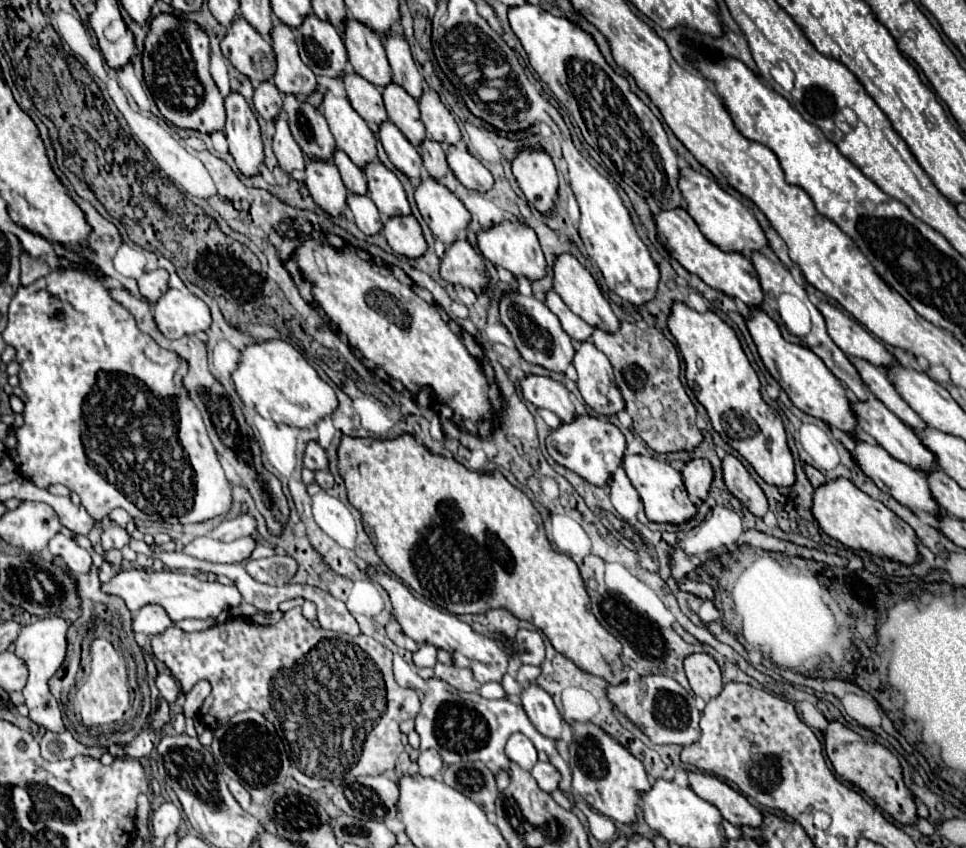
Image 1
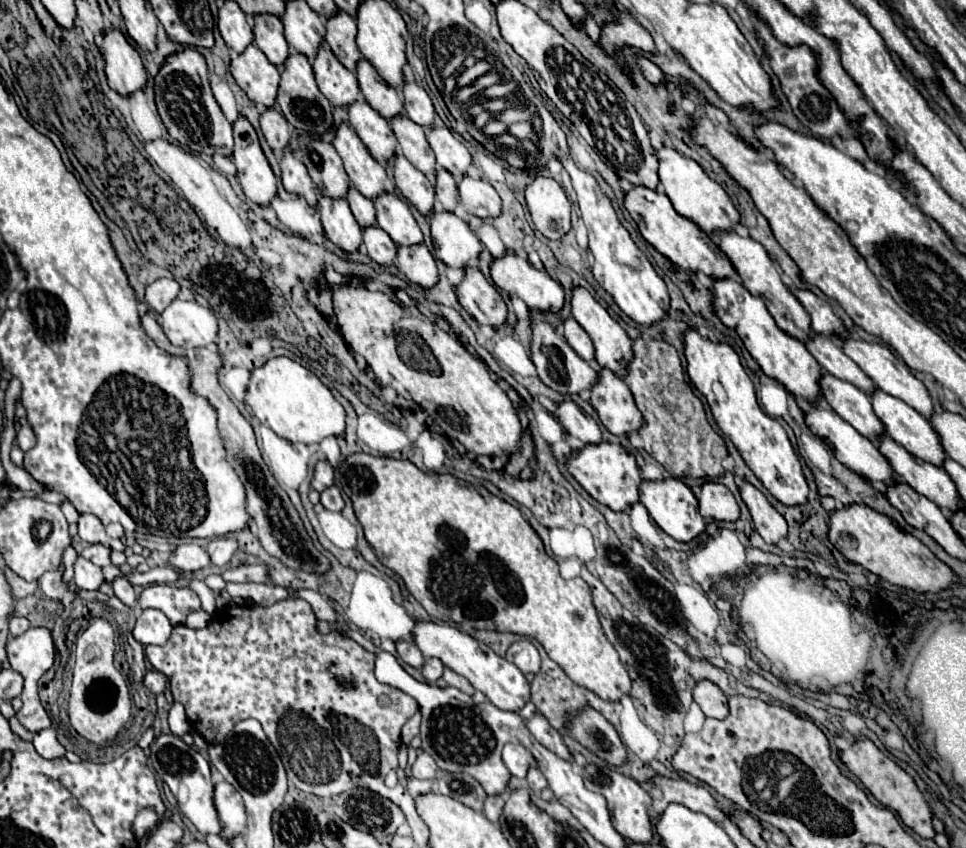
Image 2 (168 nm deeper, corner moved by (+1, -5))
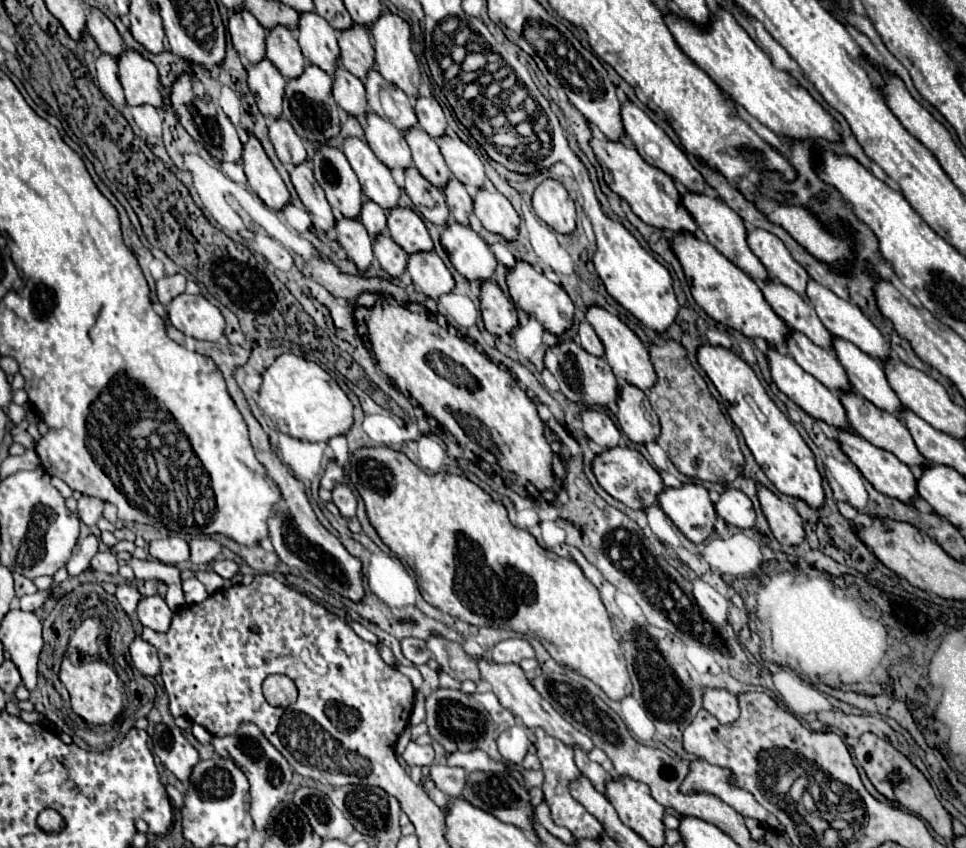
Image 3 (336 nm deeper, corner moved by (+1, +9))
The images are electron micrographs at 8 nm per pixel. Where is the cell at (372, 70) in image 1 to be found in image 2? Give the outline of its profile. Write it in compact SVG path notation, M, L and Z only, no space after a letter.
M362 58L358 62L356 76L358 76L358 84L360 84L360 90L362 90L364 98L366 98L366 102L382 118L386 118L390 122L392 118L404 114L404 100L402 100L402 96L378 76L378 72L374 70L374 66L368 60Z

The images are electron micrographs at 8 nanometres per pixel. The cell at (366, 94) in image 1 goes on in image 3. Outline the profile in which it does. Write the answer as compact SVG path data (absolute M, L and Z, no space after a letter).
M366 112L362 128L368 146L388 168L406 168L412 164L404 134L394 128L394 124L380 118L376 112Z

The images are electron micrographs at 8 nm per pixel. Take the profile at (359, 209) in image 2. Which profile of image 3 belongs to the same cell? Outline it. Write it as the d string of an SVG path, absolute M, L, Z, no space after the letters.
M364 200L362 202L362 212L360 212L360 222L366 226L366 230L370 232L370 236L374 238L378 232L386 230L386 212L374 204L372 200Z

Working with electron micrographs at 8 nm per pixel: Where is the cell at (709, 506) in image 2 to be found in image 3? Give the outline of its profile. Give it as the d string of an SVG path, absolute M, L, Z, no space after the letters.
M726 486L714 506L716 512L736 528L752 528L756 522L756 512L750 498L738 488Z

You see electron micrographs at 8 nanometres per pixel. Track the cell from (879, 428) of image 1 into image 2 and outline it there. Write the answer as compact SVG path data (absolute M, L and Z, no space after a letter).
M824 372L818 380L820 394L832 406L832 410L842 416L850 426L854 426L862 436L868 440L878 440L884 426L876 418L868 394L864 394L860 388L856 388L850 382L844 382L828 372Z

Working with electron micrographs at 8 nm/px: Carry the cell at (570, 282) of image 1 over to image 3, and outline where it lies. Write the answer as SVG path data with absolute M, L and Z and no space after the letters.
M588 306L586 310L586 320L592 324L594 332L598 334L598 338L602 340L604 344L604 356L606 356L606 362L610 364L612 372L616 374L616 378L620 382L628 382L628 384L634 384L638 386L640 390L648 390L650 384L654 384L654 368L650 364L650 356L648 356L648 350L646 346L642 344L642 340L614 314L606 312L604 308L600 306Z

